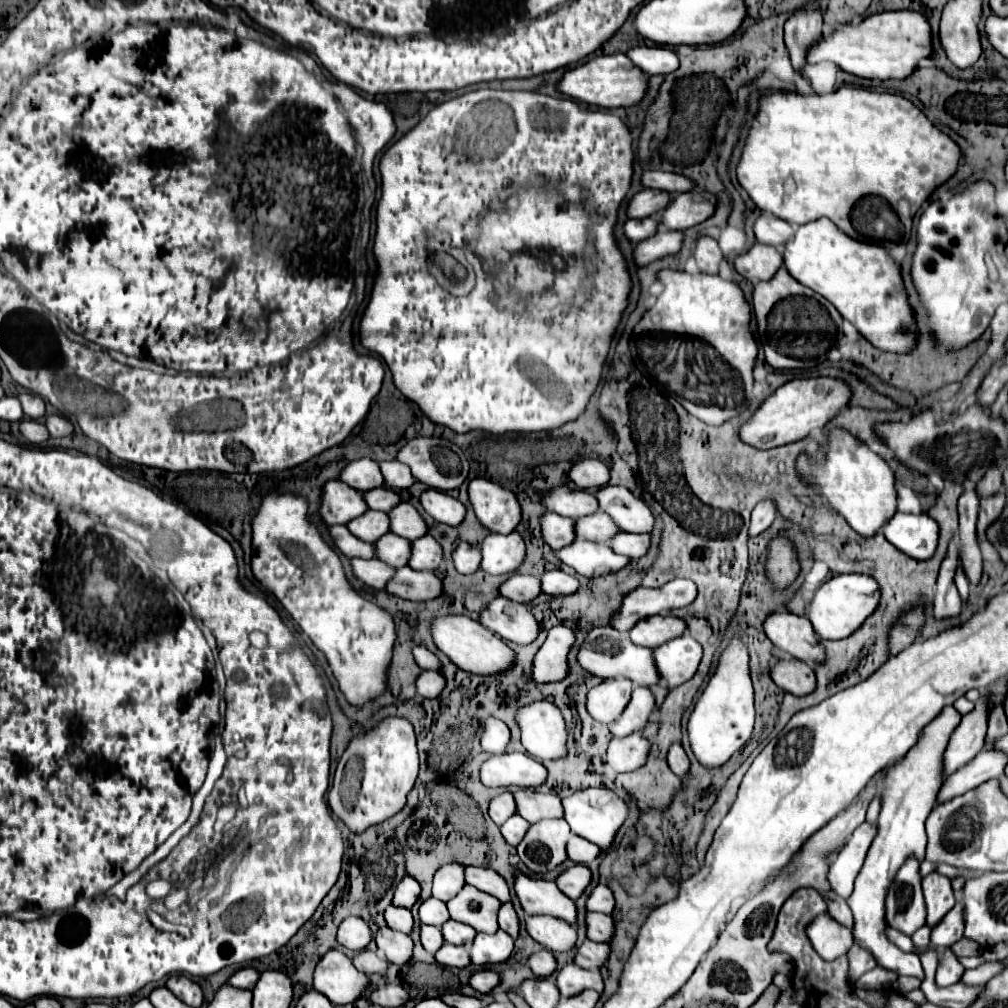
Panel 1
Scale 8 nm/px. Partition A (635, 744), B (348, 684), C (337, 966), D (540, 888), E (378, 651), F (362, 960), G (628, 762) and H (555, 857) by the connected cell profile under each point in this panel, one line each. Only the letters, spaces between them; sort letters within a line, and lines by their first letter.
A G
B E
C
D
F
H

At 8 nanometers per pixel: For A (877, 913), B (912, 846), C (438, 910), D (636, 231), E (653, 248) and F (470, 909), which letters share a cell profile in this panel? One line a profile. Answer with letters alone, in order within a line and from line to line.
A B
C
D
E
F

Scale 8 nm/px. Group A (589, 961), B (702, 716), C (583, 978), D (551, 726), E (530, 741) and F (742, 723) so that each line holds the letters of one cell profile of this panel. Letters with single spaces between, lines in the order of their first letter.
A
B F
C
D E

